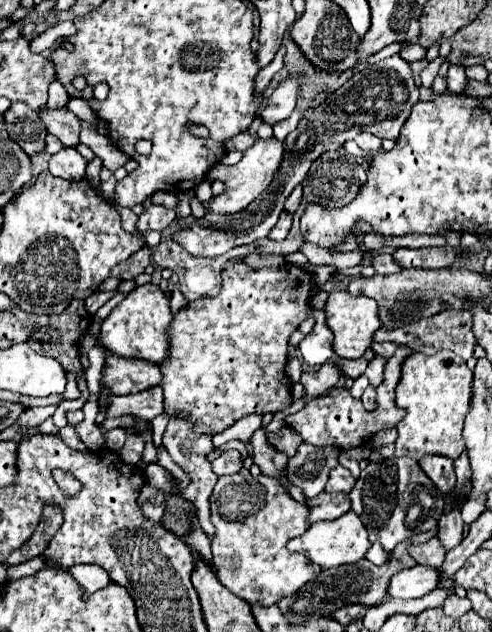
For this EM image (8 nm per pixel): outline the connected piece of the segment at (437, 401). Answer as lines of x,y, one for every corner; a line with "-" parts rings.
441,350
441,360
437,356
427,358
423,354
411,354
403,364
401,380
395,390
397,408
405,410
405,418
397,424
399,438
395,442
393,458
407,456
421,460
429,454
447,456
451,460
459,458
465,448
461,432
471,400
471,380
473,372
449,350

